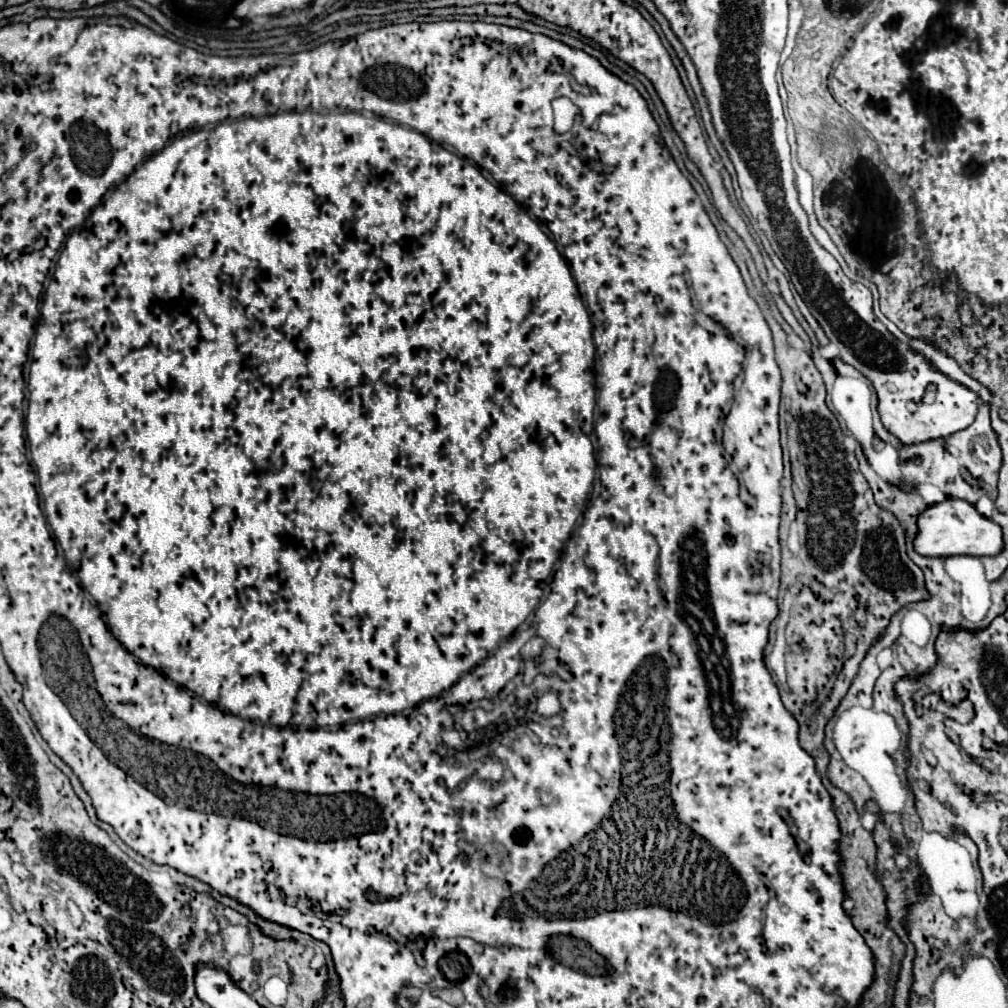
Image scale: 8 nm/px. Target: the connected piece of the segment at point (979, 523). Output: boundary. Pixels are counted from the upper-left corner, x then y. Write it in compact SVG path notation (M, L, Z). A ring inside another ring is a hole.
M949 497L943 503L931 505L923 511L923 517L919 517L919 537L915 537L915 549L921 555L929 557L951 557L951 555L999 555L1003 551L1003 529L983 517L975 505Z

